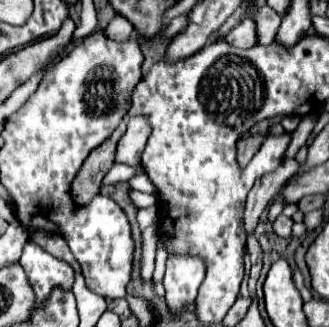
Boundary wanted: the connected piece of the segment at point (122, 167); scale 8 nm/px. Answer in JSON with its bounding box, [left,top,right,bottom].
[101,164,137,186]

